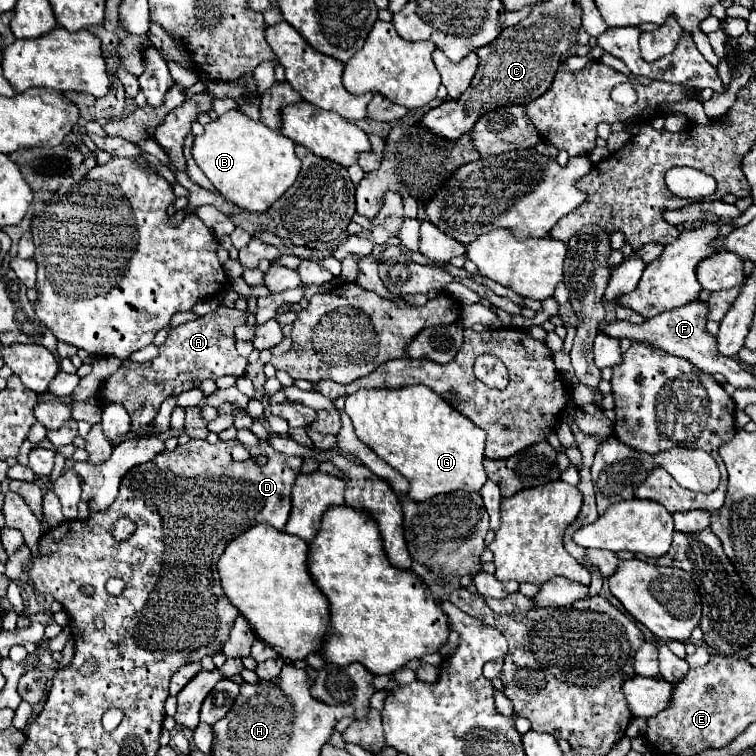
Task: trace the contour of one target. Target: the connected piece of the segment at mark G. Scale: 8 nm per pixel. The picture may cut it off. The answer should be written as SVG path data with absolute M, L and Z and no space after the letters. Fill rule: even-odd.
M405 385L401 389L369 389L355 391L345 397L345 413L349 413L357 437L371 447L383 461L387 461L393 469L403 473L409 483L409 497L413 501L427 501L429 497L451 493L457 489L463 491L481 491L487 481L487 473L483 469L483 447L485 447L485 431L455 411L449 403L445 403L433 389L425 385Z

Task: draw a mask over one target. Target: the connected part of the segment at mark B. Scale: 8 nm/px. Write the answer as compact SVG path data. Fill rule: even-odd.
M227 111L217 121L207 123L205 133L195 137L191 155L225 199L251 213L265 213L295 183L301 169L293 139L267 129L241 111Z

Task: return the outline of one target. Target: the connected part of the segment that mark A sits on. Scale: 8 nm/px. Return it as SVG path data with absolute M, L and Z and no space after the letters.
M219 305L217 311L197 317L195 321L187 321L179 327L173 327L159 347L159 355L147 363L123 361L117 373L109 375L109 379L101 387L101 397L105 401L119 401L131 415L131 433L143 435L145 427L153 423L159 413L161 403L169 395L179 395L193 387L199 387L205 379L217 379L223 375L241 377L245 373L245 359L241 359L235 351L235 335L233 329L246 322L246 312Z

